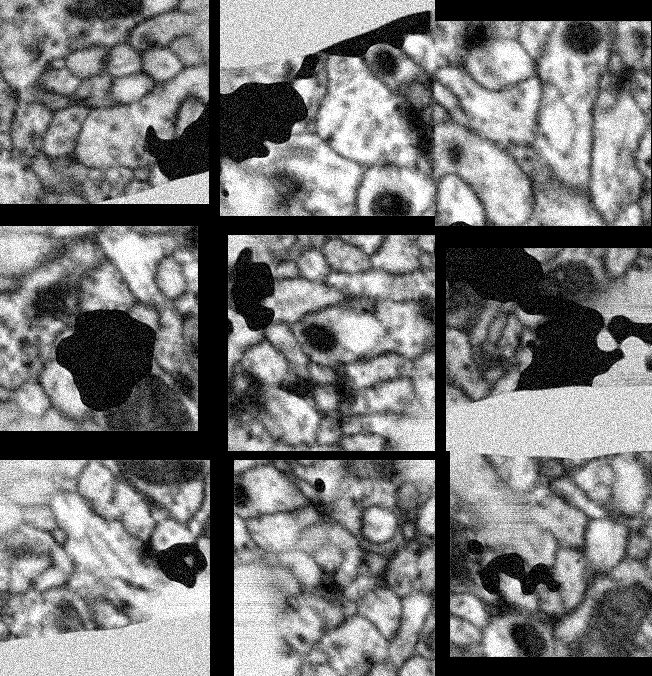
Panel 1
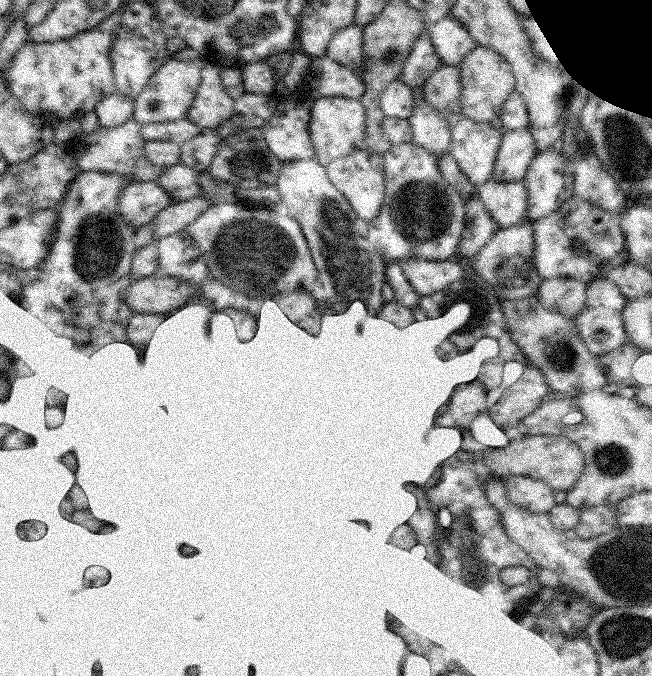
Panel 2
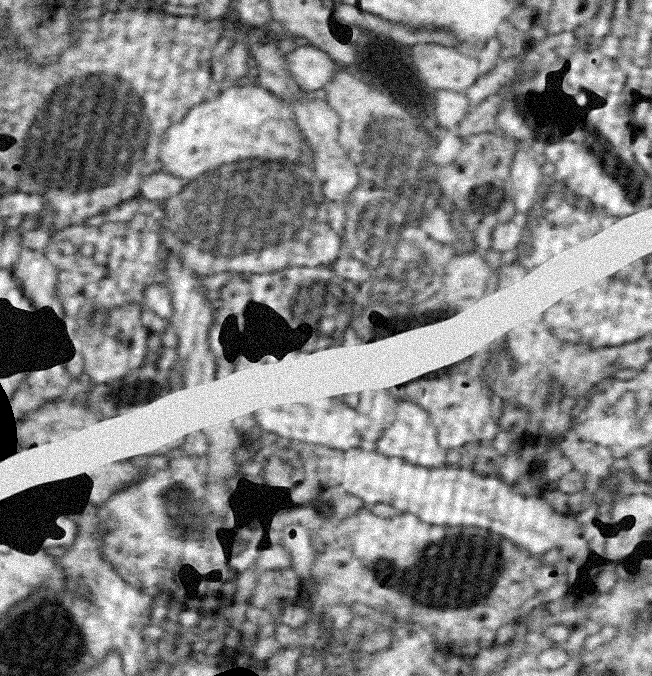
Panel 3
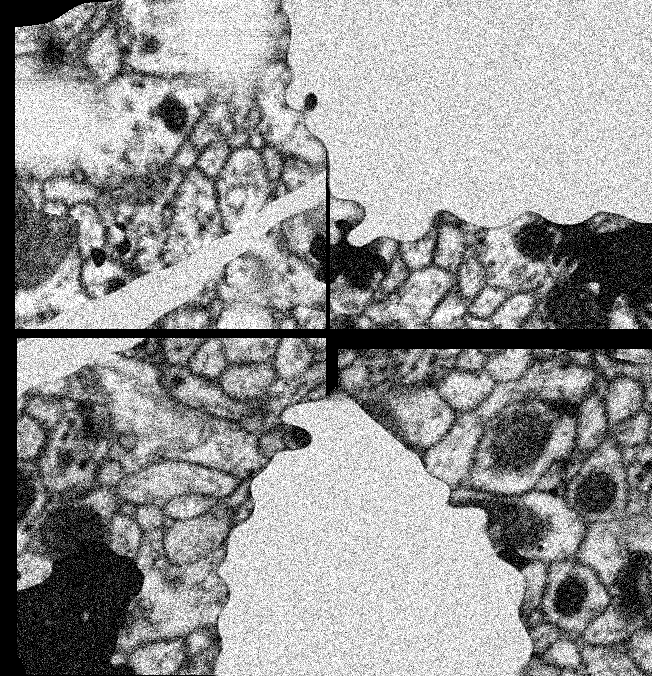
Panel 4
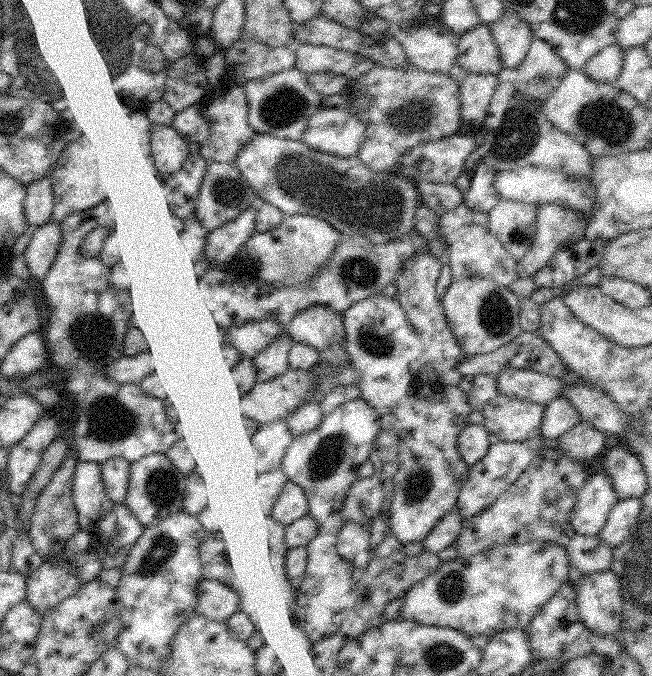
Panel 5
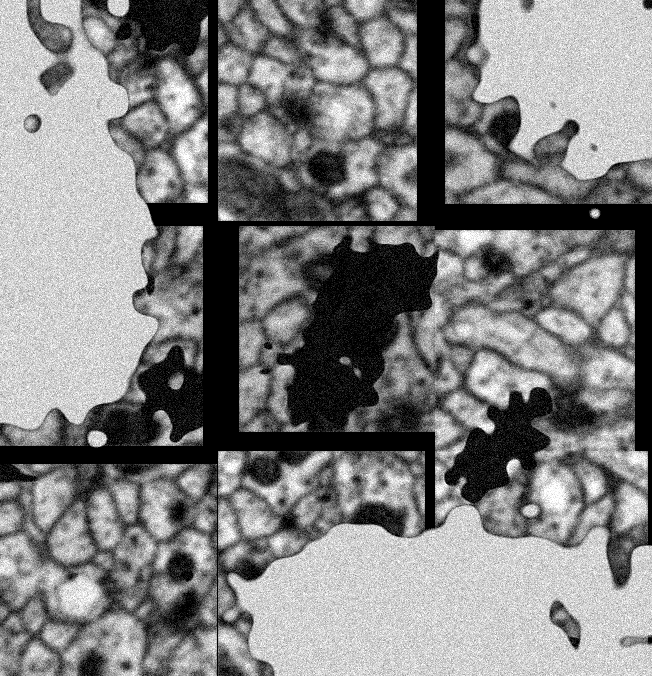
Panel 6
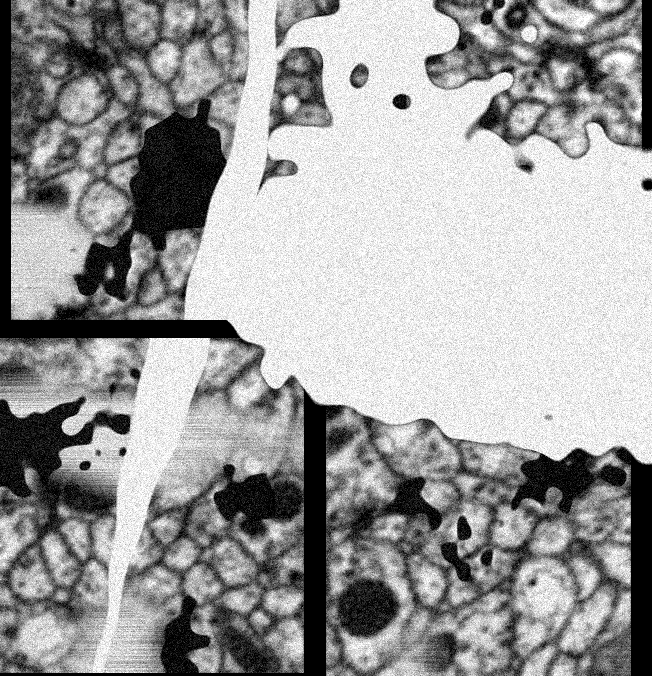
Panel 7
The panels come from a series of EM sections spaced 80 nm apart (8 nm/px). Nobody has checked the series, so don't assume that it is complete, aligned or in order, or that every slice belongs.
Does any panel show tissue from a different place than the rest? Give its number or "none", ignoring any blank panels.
3

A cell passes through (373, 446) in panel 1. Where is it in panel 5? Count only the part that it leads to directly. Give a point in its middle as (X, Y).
(115, 536)

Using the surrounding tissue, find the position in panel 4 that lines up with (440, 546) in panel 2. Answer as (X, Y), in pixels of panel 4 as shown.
(203, 406)

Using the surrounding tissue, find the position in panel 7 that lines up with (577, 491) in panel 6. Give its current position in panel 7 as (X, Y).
(566, 592)

